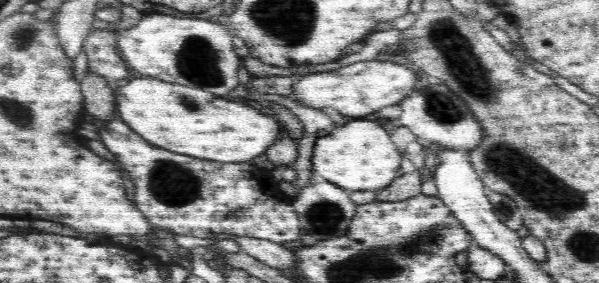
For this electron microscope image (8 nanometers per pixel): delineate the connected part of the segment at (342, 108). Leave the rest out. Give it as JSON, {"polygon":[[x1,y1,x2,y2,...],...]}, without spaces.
{"polygon":[[364,61,352,63,334,71,308,73,292,86,291,98,300,105,314,109,334,109,340,115,352,118,365,116,379,111,382,107,400,103,416,87,420,71,413,65,402,66,391,62]]}

